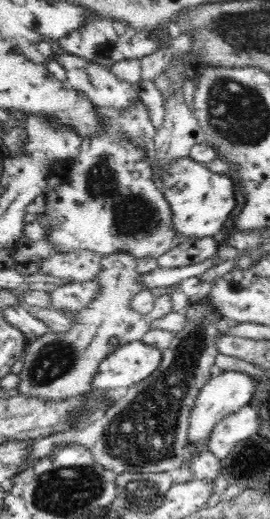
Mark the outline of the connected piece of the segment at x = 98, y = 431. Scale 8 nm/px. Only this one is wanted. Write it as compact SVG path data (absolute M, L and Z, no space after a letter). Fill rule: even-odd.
M206 297L199 300L191 298L187 309L185 309L185 326L183 326L183 330L173 333L173 340L162 351L162 361L153 374L119 393L110 407L107 408L105 414L89 424L89 426L61 431L59 434L30 442L28 447L30 454L26 458L28 460L45 458L55 448L66 446L67 444L81 444L91 451L95 463L115 472L116 475L129 472L134 474L170 472L178 475L181 470L185 470L187 456L189 456L187 453L190 442L188 415L195 404L197 395L203 388L203 384L215 373L211 372L211 370L216 370L216 368L213 368L215 366L215 357L220 354L216 340L219 335L226 332L218 329L218 322L222 319L216 306L206 300Z

